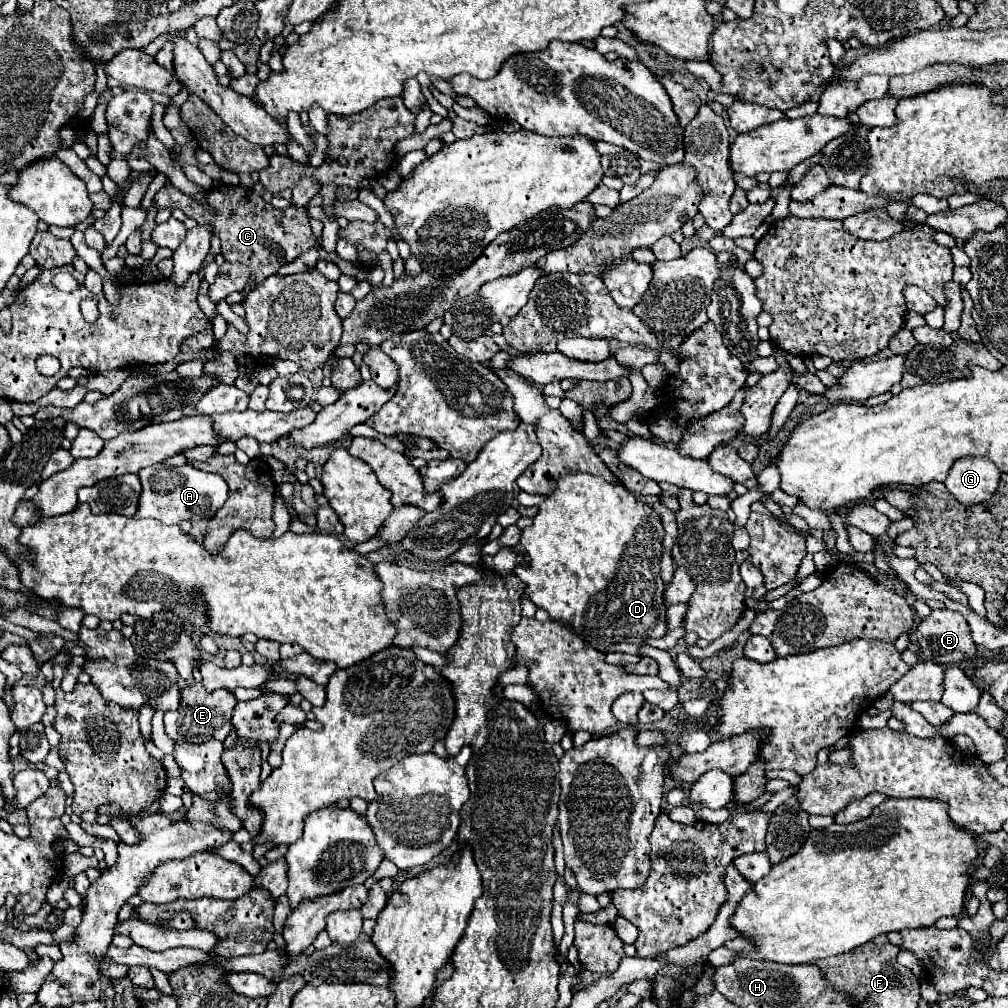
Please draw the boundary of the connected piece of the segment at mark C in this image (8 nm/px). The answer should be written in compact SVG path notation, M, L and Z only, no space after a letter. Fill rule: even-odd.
M166 184L156 196L154 206L158 210L162 208L182 208L182 212L188 218L194 218L200 226L210 226L212 234L216 234L222 242L220 254L226 262L242 262L250 270L250 282L248 284L262 284L268 276L278 272L278 266L292 262L302 252L310 250L316 244L316 238L310 230L308 212L306 208L290 206L286 210L278 210L264 202L252 188L244 186L230 186L230 184L216 184L210 190L206 190L206 198L202 202L192 200L188 194L182 194L172 184Z

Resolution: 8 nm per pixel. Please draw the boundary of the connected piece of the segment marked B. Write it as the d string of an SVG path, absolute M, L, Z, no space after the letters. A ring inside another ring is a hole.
M932 610L916 628L922 658L936 664L958 664L976 658L976 644L962 614L952 610Z

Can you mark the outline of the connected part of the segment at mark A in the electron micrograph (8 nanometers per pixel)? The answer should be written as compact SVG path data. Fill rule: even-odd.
M154 464L138 472L142 494L138 500L138 510L134 518L156 518L162 524L180 524L184 520L196 522L204 518L212 518L212 514L226 502L228 486L220 474L202 472L190 464L184 466L166 466Z

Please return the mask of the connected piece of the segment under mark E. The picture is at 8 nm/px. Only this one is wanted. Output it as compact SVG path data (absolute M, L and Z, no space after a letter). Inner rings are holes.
M202 682L182 688L180 708L164 714L164 730L172 740L186 740L192 744L202 744L206 740L224 740L230 732L230 718L236 706L236 698L230 690L206 692Z

